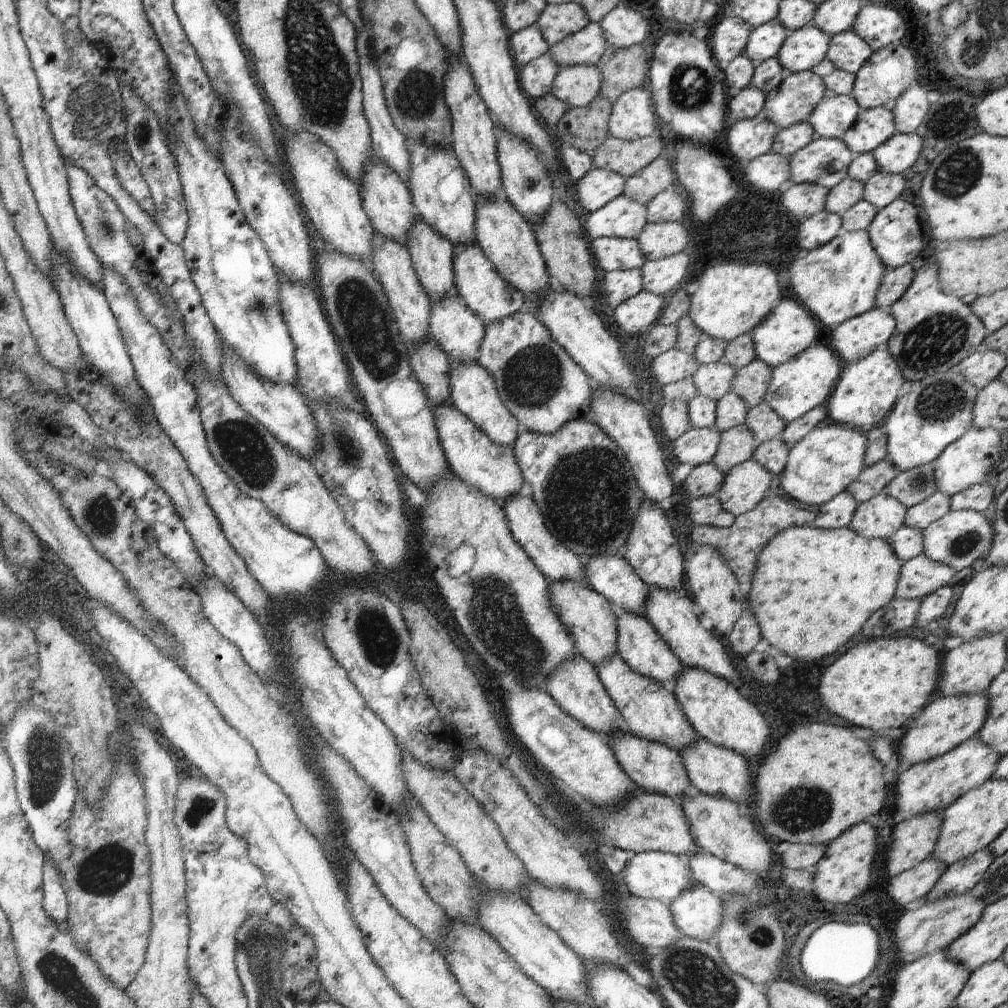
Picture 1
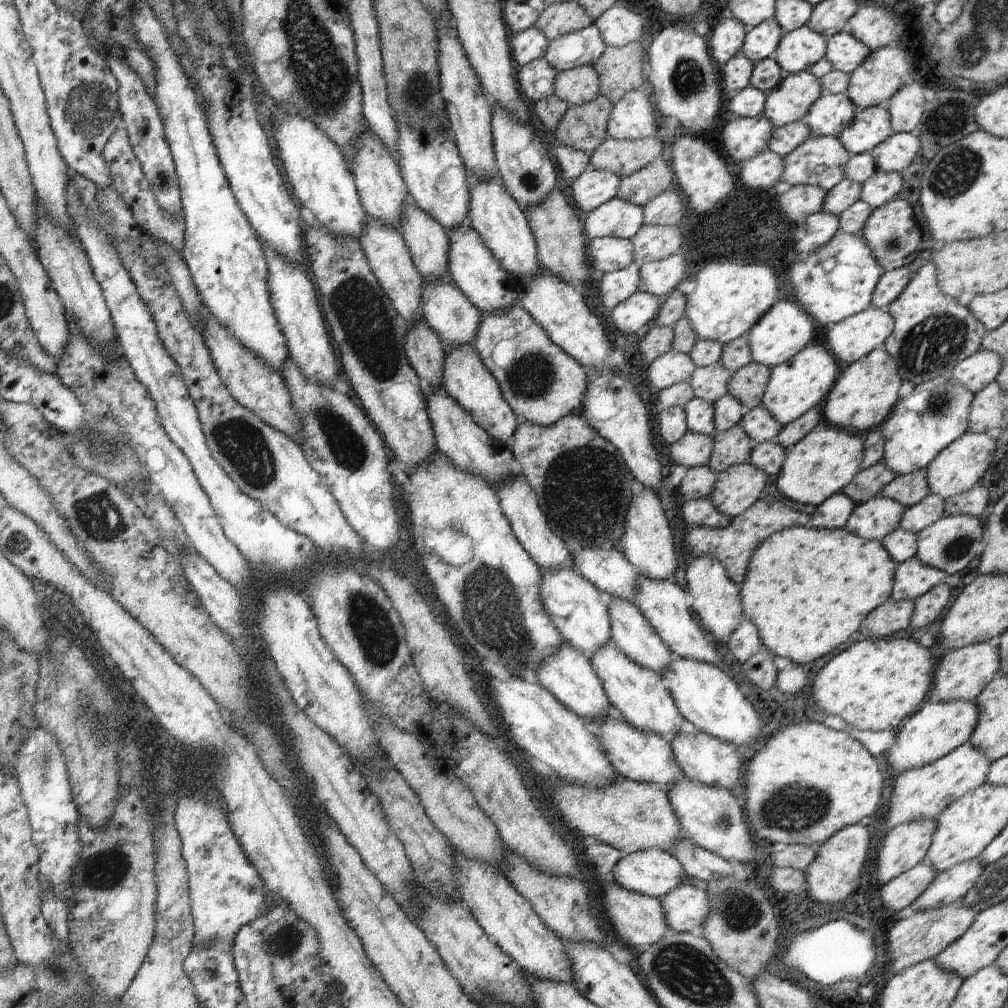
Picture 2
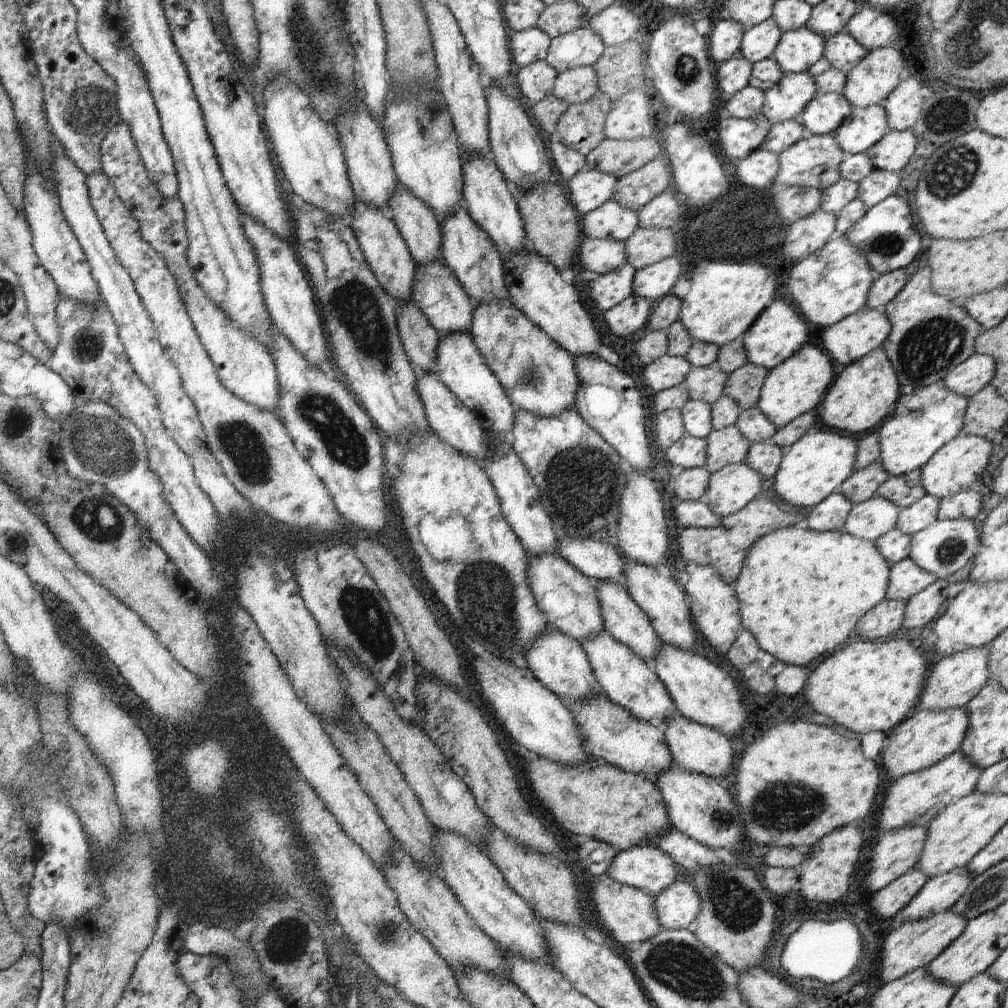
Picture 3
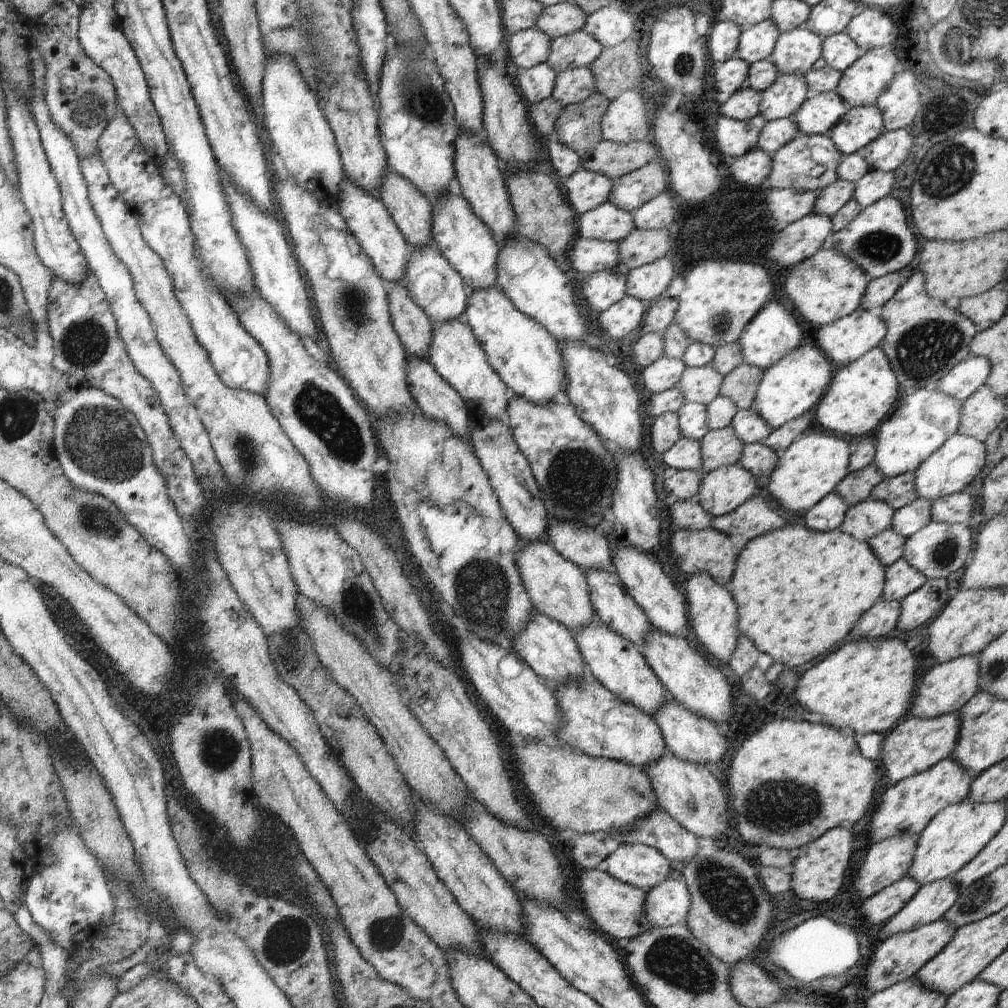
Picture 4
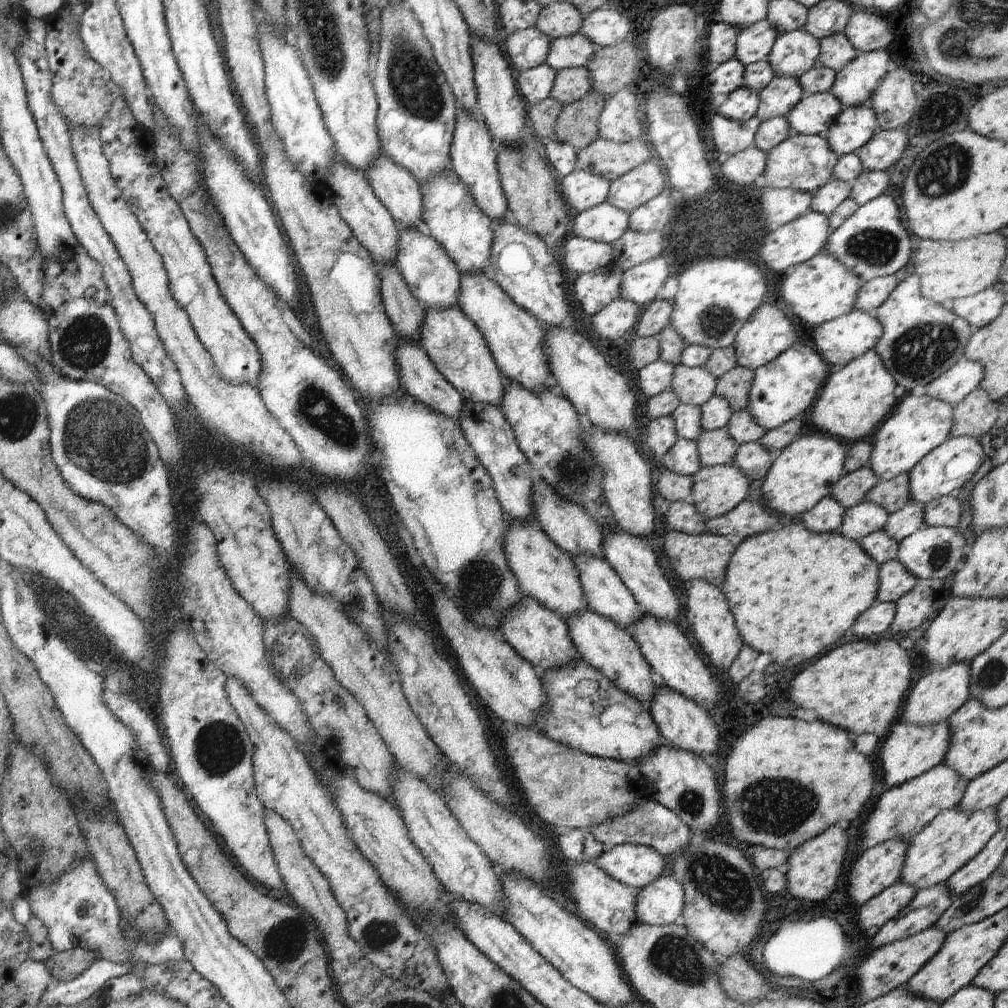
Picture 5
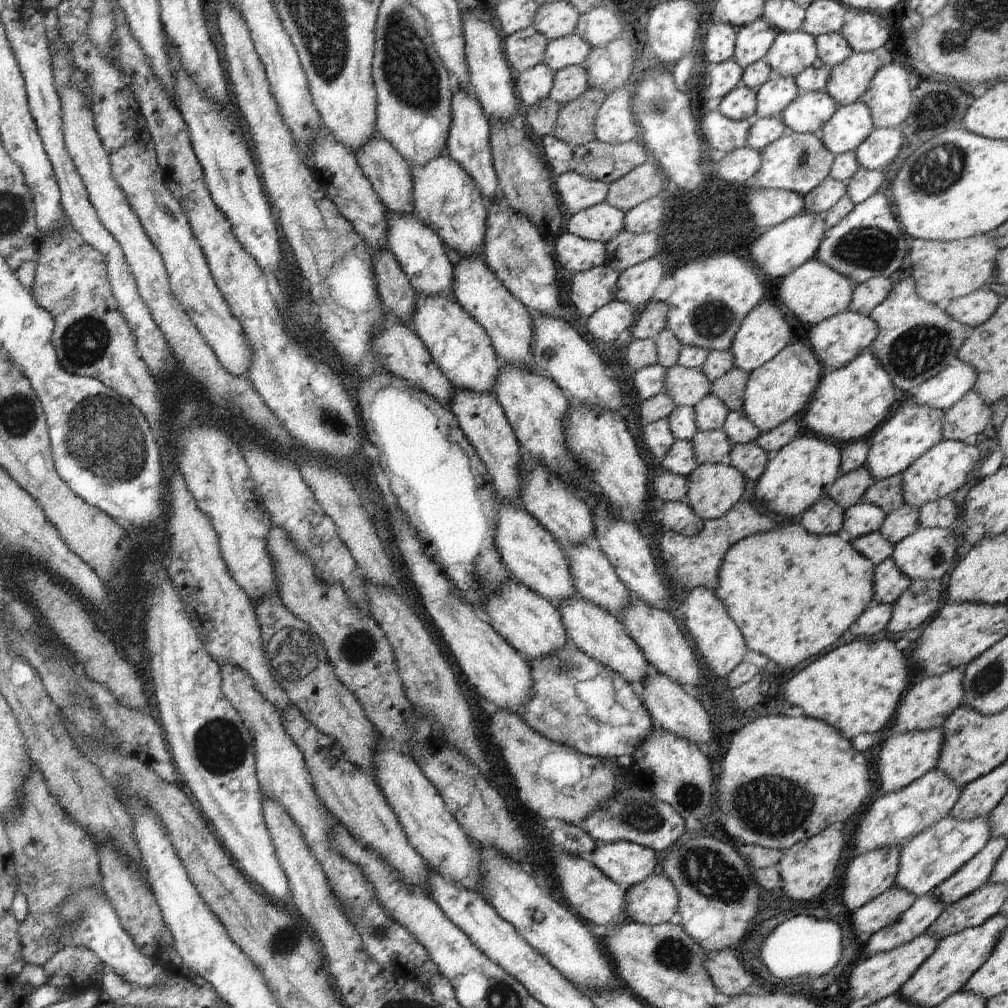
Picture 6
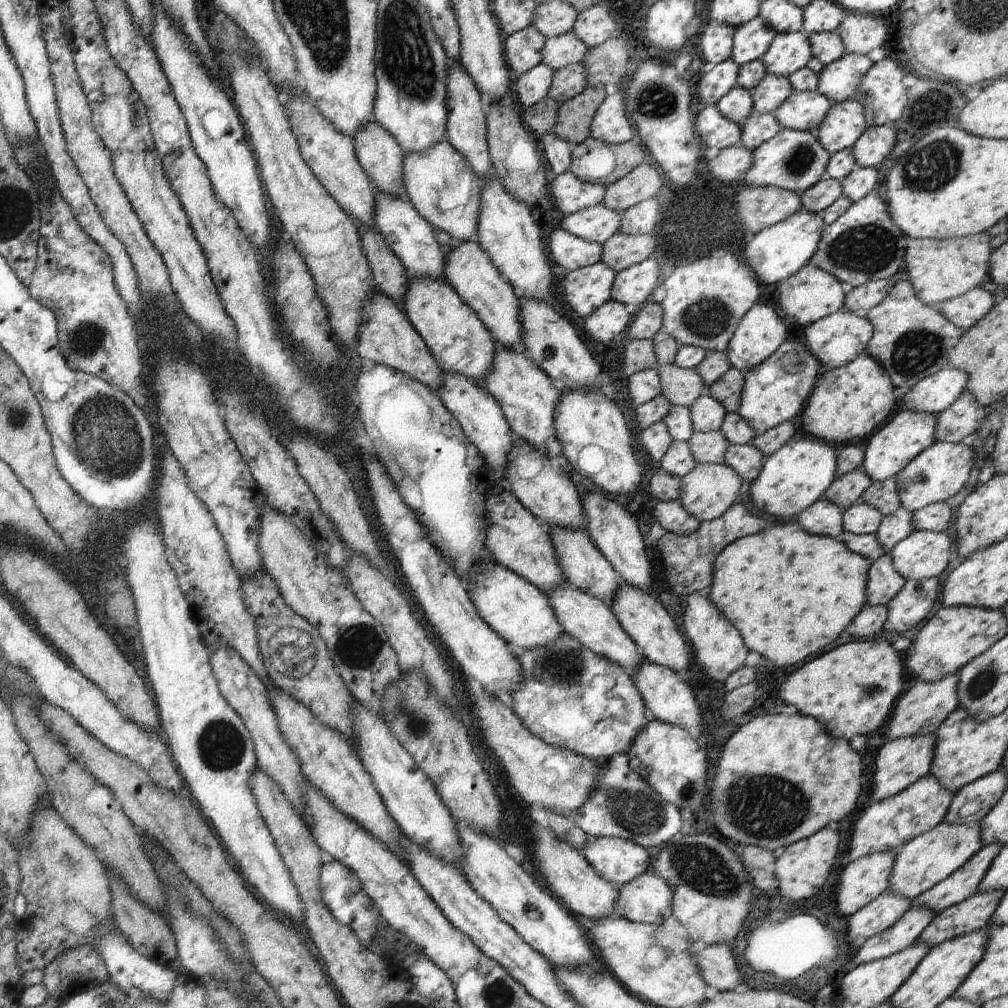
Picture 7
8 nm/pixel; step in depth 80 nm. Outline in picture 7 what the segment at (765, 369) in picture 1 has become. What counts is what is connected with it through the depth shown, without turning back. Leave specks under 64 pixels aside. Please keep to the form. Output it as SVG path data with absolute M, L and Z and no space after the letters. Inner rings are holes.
M731 367L720 380L716 380L706 389L707 394L716 398L724 406L726 413L737 413L745 384L744 378L744 372Z

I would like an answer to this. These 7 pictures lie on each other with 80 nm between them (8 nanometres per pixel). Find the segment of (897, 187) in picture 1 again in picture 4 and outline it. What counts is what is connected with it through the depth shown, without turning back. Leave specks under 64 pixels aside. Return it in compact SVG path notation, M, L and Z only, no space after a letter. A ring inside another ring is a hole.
M869 170L855 182L854 198L863 207L890 195L895 185L893 171Z

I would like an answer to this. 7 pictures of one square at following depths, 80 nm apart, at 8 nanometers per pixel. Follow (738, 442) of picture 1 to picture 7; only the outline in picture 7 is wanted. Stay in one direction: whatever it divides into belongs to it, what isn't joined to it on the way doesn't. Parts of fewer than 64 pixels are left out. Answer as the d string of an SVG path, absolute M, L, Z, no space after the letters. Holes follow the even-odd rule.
M721 431L694 432L690 440L690 451L697 464L721 464L730 444Z

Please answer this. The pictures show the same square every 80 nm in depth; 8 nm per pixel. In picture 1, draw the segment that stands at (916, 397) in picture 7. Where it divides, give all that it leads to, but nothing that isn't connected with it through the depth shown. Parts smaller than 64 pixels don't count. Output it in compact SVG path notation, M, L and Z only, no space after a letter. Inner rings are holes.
M988 349L986 352L976 351L962 359L954 366L971 385L982 390L1004 370L1007 360L1000 351Z

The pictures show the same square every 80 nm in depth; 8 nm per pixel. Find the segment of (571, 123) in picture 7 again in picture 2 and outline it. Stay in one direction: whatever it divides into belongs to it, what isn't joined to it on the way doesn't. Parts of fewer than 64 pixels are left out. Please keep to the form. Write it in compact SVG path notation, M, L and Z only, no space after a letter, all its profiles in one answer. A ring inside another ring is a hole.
M604 95L583 105L569 105L558 123L554 141L587 154L606 138L613 103Z

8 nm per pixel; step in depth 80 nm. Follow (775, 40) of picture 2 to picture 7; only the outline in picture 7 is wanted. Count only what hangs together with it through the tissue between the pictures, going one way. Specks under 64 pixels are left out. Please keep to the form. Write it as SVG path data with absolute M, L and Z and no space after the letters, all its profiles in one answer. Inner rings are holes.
M758 16L735 28L732 60L744 66L754 60L761 60L777 33Z

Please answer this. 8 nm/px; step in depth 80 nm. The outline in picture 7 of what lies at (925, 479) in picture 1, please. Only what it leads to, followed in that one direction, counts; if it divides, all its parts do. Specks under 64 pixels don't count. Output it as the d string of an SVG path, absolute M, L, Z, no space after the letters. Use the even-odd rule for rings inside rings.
M888 478L883 482L874 481L862 494L860 501L874 506L876 510L882 512L883 516L894 515L894 512L902 507L896 478Z

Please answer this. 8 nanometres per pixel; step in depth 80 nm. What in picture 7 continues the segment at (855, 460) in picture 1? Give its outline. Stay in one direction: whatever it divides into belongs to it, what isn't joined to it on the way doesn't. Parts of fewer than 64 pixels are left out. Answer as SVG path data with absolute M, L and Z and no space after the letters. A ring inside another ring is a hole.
M797 435L765 459L760 476L751 483L750 498L758 510L770 516L792 518L821 499L836 480L837 468L838 458L825 441L815 437L802 439Z

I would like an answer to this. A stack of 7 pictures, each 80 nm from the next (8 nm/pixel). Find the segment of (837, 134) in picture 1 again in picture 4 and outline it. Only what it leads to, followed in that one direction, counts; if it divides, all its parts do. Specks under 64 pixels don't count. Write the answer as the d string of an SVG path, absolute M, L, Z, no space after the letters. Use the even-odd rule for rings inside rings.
M836 91L815 93L808 96L789 119L804 135L826 135L850 108Z

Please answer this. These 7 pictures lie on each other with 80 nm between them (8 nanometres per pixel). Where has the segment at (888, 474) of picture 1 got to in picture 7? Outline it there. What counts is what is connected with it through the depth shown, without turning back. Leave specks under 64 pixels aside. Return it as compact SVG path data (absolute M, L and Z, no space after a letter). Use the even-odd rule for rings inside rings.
M862 469L852 470L836 478L832 486L822 494L821 499L828 500L838 507L848 508L861 502L862 494L872 486L873 481Z

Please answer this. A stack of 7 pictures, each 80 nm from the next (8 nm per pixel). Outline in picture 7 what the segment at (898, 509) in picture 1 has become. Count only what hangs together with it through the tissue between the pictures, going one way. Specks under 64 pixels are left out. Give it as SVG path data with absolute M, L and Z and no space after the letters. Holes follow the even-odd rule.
M859 502L843 511L844 531L856 535L875 534L882 523L882 512L870 504Z

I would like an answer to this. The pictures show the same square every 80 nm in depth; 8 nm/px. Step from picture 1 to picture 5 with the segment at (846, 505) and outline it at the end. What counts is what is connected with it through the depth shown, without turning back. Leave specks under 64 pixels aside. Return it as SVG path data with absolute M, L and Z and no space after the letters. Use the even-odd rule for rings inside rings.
M831 495L802 513L801 523L815 533L836 533L843 521L845 508Z

